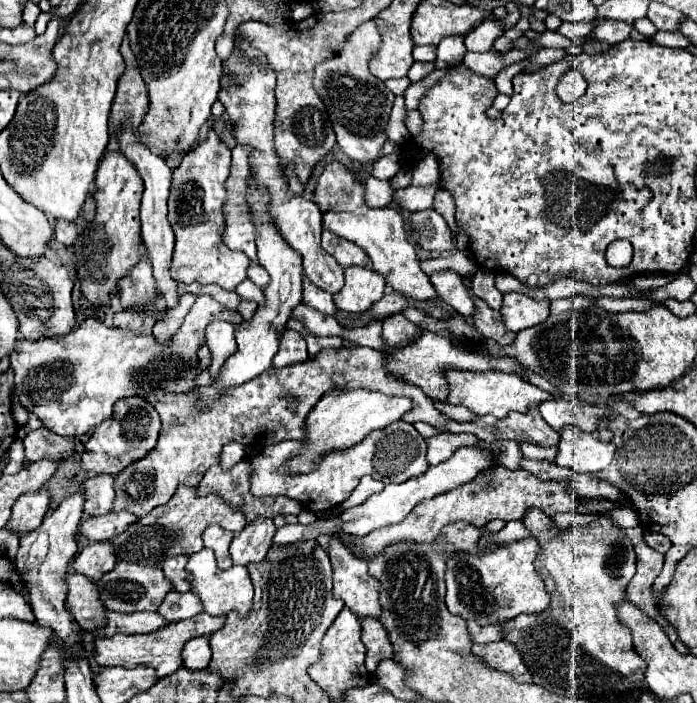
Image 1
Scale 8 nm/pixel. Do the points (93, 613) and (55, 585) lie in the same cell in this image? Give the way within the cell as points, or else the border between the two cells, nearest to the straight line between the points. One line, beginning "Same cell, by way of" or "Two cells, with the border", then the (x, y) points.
Two cells, with the border (70, 568), (65, 577), (65, 583), (68, 587), (65, 605), (67, 611), (71, 613), (79, 624), (82, 633)

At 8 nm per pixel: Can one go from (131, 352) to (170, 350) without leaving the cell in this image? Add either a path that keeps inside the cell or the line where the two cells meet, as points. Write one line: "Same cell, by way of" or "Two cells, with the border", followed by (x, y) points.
Same cell, by way of (150, 353)

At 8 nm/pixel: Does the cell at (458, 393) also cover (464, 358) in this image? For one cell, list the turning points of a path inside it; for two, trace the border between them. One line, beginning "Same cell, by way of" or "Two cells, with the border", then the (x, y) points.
Two cells, with the border (448, 402), (449, 384), (446, 374), (451, 369), (474, 372), (502, 371), (503, 373), (516, 373), (527, 383), (536, 385), (540, 389)

